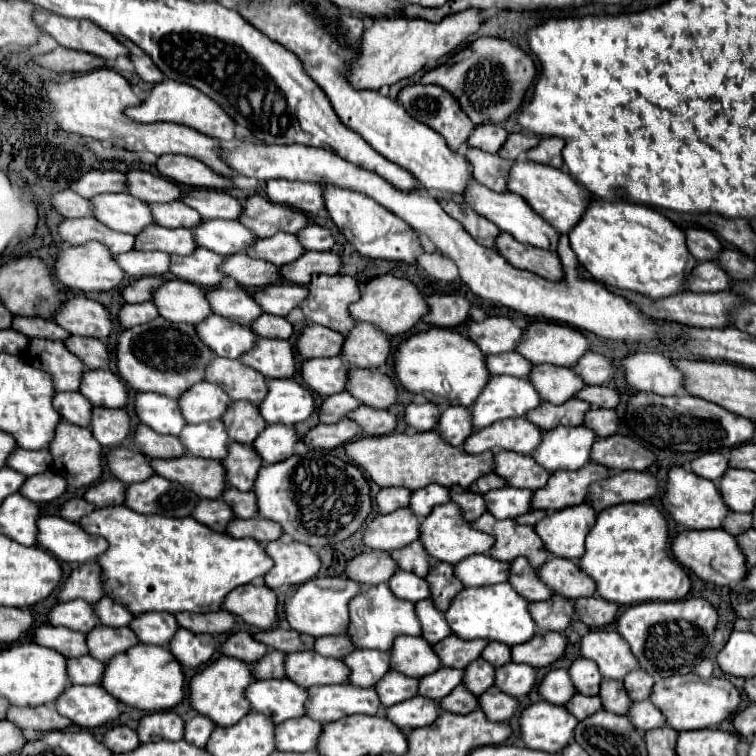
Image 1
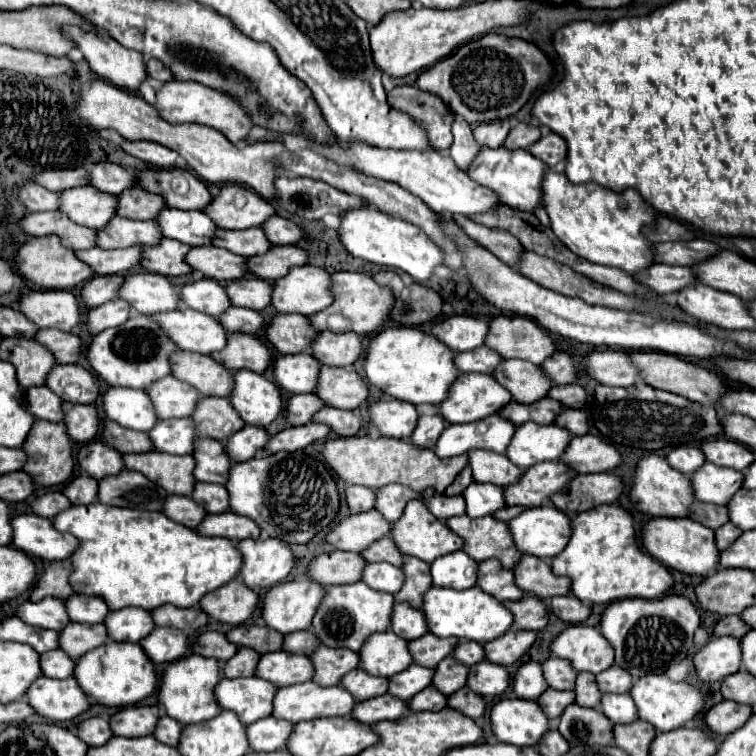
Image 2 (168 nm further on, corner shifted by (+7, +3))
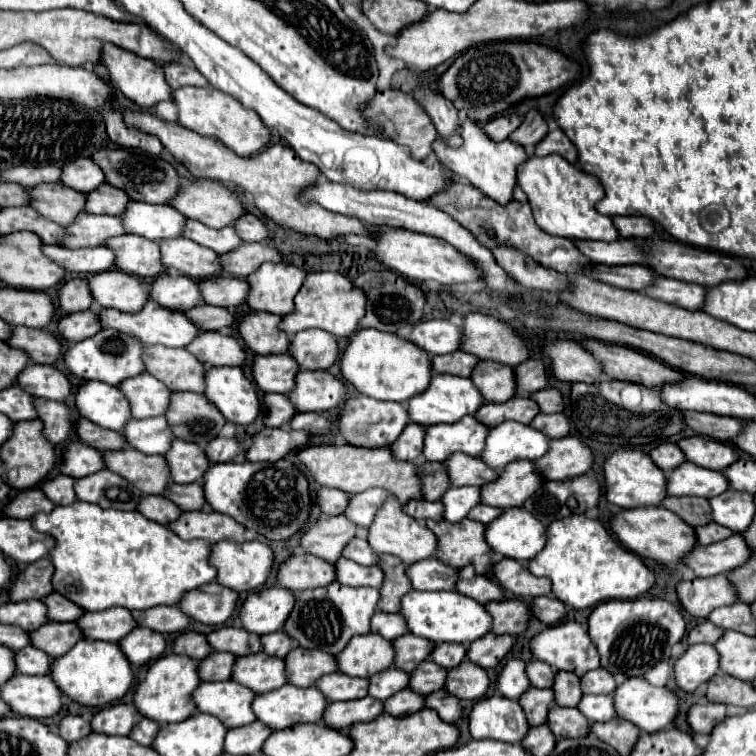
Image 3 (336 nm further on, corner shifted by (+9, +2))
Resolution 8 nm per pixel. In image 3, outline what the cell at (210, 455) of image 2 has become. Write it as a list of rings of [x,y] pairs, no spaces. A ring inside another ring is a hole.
[[[175,439],[173,447],[163,457],[169,465],[171,481],[181,483],[181,485],[201,481],[203,473],[209,467],[205,451],[199,445],[187,443],[187,441],[181,441],[181,439]]]

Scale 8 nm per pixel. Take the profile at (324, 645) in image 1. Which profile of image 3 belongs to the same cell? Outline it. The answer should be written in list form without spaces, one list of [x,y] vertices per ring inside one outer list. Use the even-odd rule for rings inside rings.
[[[275,631],[275,633],[263,635],[261,637],[261,645],[263,645],[263,653],[279,657],[279,659],[285,659],[285,655],[293,649],[289,635],[285,635],[283,631]]]

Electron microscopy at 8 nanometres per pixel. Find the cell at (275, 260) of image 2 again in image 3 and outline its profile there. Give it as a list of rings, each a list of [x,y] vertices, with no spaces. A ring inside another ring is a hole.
[[[241,243],[237,251],[229,251],[229,255],[219,255],[219,257],[221,257],[223,273],[241,279],[245,279],[265,261],[273,261],[273,263],[281,261],[281,253],[269,247],[267,243]]]

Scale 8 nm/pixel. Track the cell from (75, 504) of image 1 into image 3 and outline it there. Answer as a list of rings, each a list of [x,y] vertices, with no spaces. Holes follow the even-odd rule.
[[[25,489],[25,491],[19,491],[5,507],[3,507],[3,513],[7,517],[13,517],[13,519],[29,519],[33,517],[35,513],[43,511],[43,513],[49,513],[55,505],[43,495],[41,489]]]

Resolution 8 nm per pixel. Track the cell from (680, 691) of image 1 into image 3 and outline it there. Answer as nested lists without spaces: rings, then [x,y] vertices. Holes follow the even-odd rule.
[[[641,677],[625,679],[615,689],[613,705],[617,707],[617,717],[631,721],[645,733],[661,731],[679,711],[673,691],[649,685]]]

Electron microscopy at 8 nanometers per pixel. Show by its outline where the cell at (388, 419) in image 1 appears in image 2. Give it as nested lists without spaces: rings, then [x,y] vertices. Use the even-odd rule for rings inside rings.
[[[331,406],[319,410],[315,414],[313,422],[325,422],[339,436],[355,436],[363,428],[363,418],[361,416],[357,416],[355,412],[339,410],[339,408],[331,408]]]

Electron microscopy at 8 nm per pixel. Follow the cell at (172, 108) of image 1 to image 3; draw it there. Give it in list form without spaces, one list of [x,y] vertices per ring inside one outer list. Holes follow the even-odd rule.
[[[181,87],[173,91],[173,99],[179,107],[179,123],[199,135],[215,137],[225,147],[235,151],[241,157],[255,155],[271,139],[271,131],[263,125],[259,115],[251,109],[245,109],[237,99],[227,93],[221,93],[213,87]]]

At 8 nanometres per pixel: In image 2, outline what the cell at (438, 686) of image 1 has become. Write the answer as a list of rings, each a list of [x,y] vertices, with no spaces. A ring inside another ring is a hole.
[[[411,664],[407,670],[403,670],[391,678],[389,694],[397,696],[401,700],[409,700],[415,694],[419,694],[419,690],[423,690],[431,684],[433,684],[433,670]]]

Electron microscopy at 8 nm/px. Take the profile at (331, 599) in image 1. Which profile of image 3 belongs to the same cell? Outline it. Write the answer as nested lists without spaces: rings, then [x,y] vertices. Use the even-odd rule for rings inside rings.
[[[269,587],[249,593],[239,609],[245,631],[255,635],[275,633],[283,627],[295,603],[295,595],[283,587]]]

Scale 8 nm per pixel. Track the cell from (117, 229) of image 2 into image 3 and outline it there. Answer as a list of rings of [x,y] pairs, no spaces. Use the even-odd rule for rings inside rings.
[[[77,215],[77,223],[71,223],[65,227],[65,243],[61,247],[65,249],[77,249],[77,247],[97,247],[109,237],[123,235],[123,223],[119,217],[111,215]]]

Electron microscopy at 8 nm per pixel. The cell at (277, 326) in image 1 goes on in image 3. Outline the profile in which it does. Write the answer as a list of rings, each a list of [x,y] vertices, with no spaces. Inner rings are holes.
[[[213,305],[193,307],[193,311],[187,311],[185,317],[193,319],[193,323],[197,323],[197,327],[201,327],[203,331],[227,329],[235,321],[233,315],[225,307],[213,307]]]

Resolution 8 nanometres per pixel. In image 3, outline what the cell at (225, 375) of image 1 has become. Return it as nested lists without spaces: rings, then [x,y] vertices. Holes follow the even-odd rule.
[[[143,347],[145,371],[165,383],[171,391],[195,391],[205,387],[205,367],[187,351],[171,347]]]

